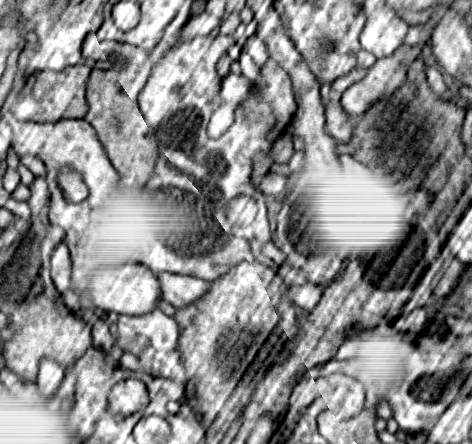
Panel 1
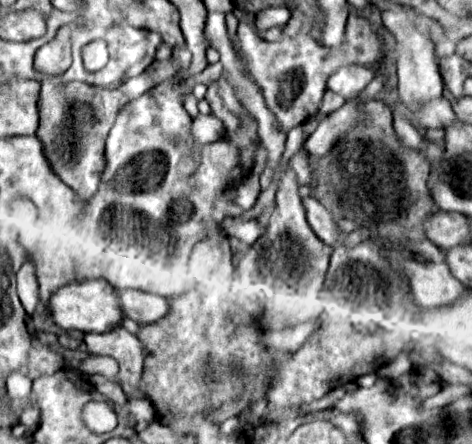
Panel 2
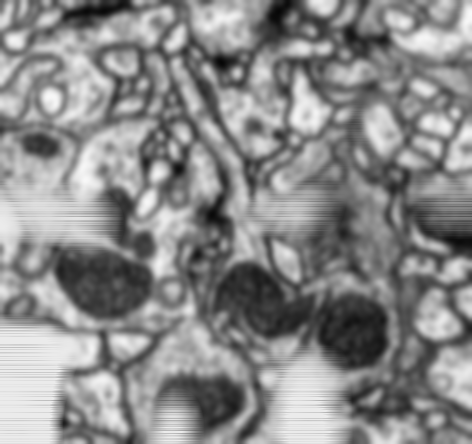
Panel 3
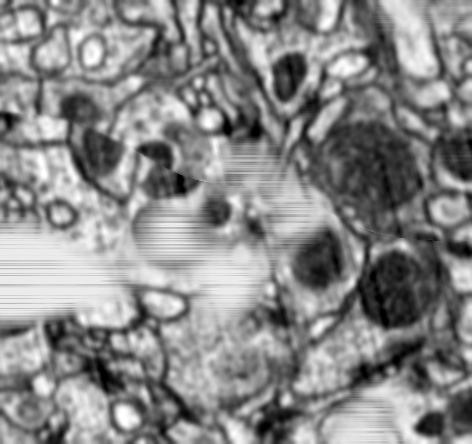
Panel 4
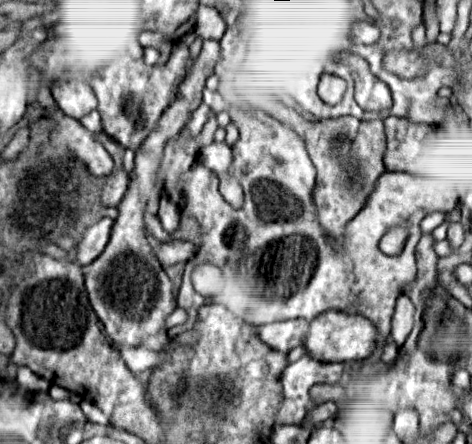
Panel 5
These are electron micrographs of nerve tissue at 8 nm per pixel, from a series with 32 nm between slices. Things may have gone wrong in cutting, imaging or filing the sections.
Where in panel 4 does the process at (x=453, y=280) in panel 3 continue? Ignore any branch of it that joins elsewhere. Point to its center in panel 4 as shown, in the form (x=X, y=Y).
(x=446, y=209)

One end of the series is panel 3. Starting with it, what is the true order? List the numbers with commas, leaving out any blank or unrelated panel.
3, 1, 5, 2, 4

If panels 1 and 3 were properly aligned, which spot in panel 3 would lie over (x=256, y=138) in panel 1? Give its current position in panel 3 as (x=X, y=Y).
(x=183, y=220)

